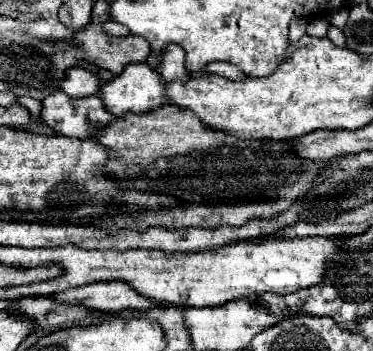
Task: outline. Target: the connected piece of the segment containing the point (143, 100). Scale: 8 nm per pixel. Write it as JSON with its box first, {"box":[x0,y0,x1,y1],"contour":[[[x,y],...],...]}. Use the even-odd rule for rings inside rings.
{"box":[101,63,165,117],"contour":[[[131,63],[123,75],[101,85],[103,103],[117,117],[125,113],[149,113],[165,105],[165,81],[147,63]]]}

